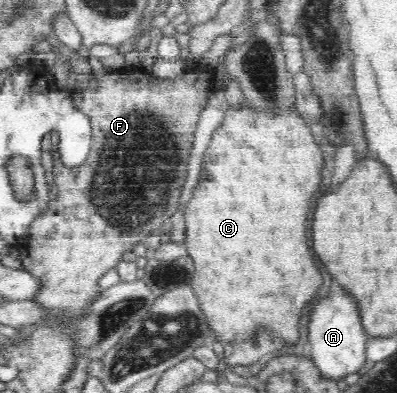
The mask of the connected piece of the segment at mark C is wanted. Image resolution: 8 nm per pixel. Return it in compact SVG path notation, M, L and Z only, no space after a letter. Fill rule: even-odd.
M246 105L244 109L230 109L226 111L226 116L220 127L214 131L212 141L204 153L202 159L202 171L200 171L200 179L198 179L198 187L196 187L196 197L200 201L198 207L194 207L194 201L190 201L186 205L184 213L184 225L186 226L186 245L187 255L192 258L194 264L194 275L191 288L197 295L199 307L205 317L205 321L210 328L211 334L215 341L239 342L243 339L255 341L255 337L260 330L272 327L272 336L284 339L286 343L296 343L300 337L300 317L302 317L302 309L306 307L306 303L316 295L320 285L322 285L322 275L318 273L316 261L312 257L310 245L308 245L308 223L310 223L310 197L314 197L314 193L318 191L318 185L322 183L322 165L326 165L322 157L322 151L316 139L312 135L308 127L308 123L304 120L300 113L294 109L286 109L282 113L274 111L256 111L250 105Z

